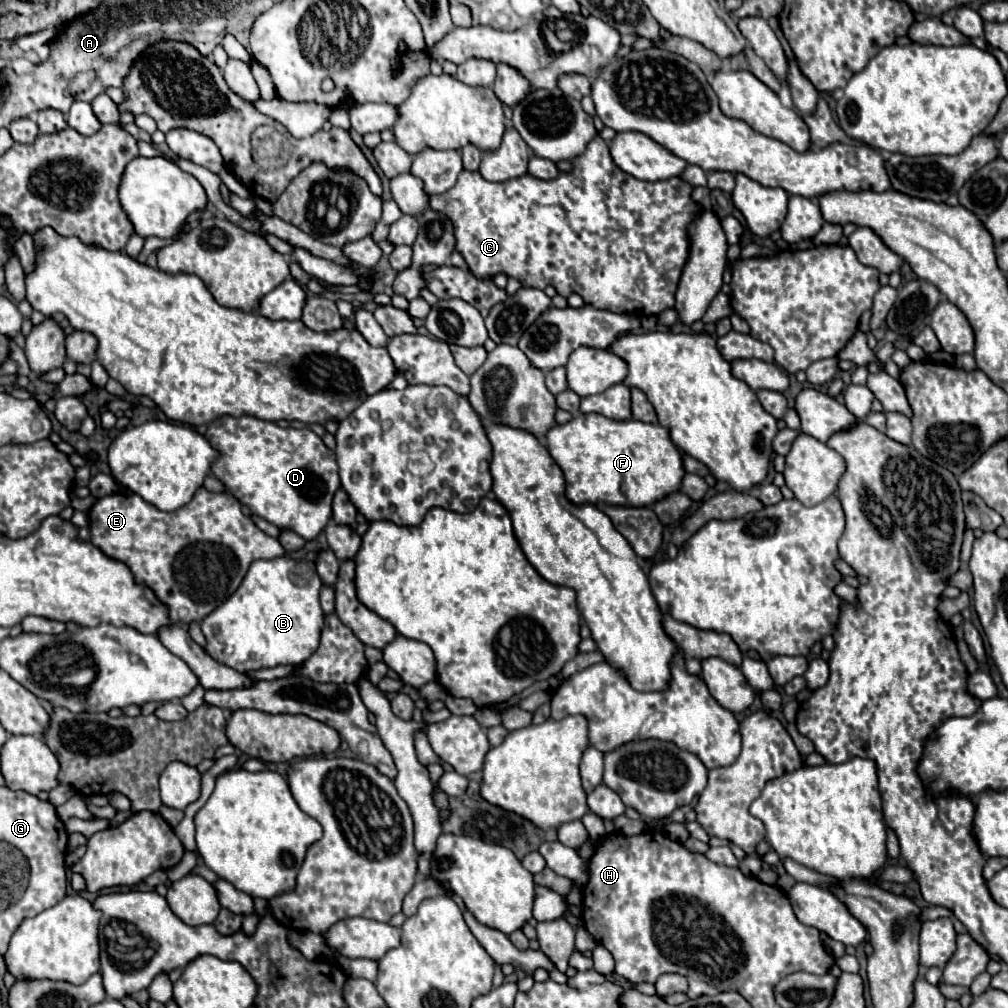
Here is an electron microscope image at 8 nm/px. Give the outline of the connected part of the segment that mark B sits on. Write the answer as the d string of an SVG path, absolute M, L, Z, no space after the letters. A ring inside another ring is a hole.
M279 556L271 560L257 560L249 566L237 592L215 608L201 622L201 630L207 638L207 654L217 662L227 664L239 672L251 672L261 668L275 668L279 664L301 664L307 660L313 650L319 646L321 628L323 628L323 610L319 604L321 578L317 576L315 566L302 560L297 562L291 556ZM295 566L305 567L305 578L295 578Z

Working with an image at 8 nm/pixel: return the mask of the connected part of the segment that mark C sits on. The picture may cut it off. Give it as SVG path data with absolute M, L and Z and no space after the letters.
M595 136L587 150L573 160L573 170L559 172L555 180L539 180L531 174L525 174L521 178L513 178L507 182L487 182L479 172L467 172L463 170L457 178L457 184L447 190L445 194L431 196L429 208L441 214L447 214L451 218L451 224L455 226L455 250L465 258L469 270L475 274L475 278L493 278L497 274L505 274L509 278L515 278L521 282L521 286L531 286L537 290L545 290L547 286L553 286L557 294L563 298L569 298L571 294L579 294L585 304L595 306L597 310L611 310L611 312L627 312L627 314L645 314L645 316L657 316L663 310L671 308L675 304L675 290L679 284L681 268L689 254L689 238L687 238L687 224L695 218L699 206L691 200L691 186L681 178L667 178L663 182L643 182L637 178L631 178L623 170L619 170L609 154L609 146L601 136Z

